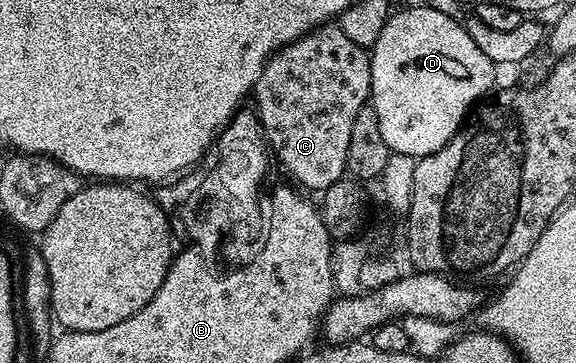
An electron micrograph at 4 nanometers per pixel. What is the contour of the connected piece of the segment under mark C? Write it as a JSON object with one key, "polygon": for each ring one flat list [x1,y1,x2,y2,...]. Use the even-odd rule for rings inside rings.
{"polygon":[[334,22,313,28,306,36,279,48,252,89,269,151,280,161,286,161,289,165,286,176,303,189,327,190,347,175,352,121,369,98,367,49,356,46]]}

